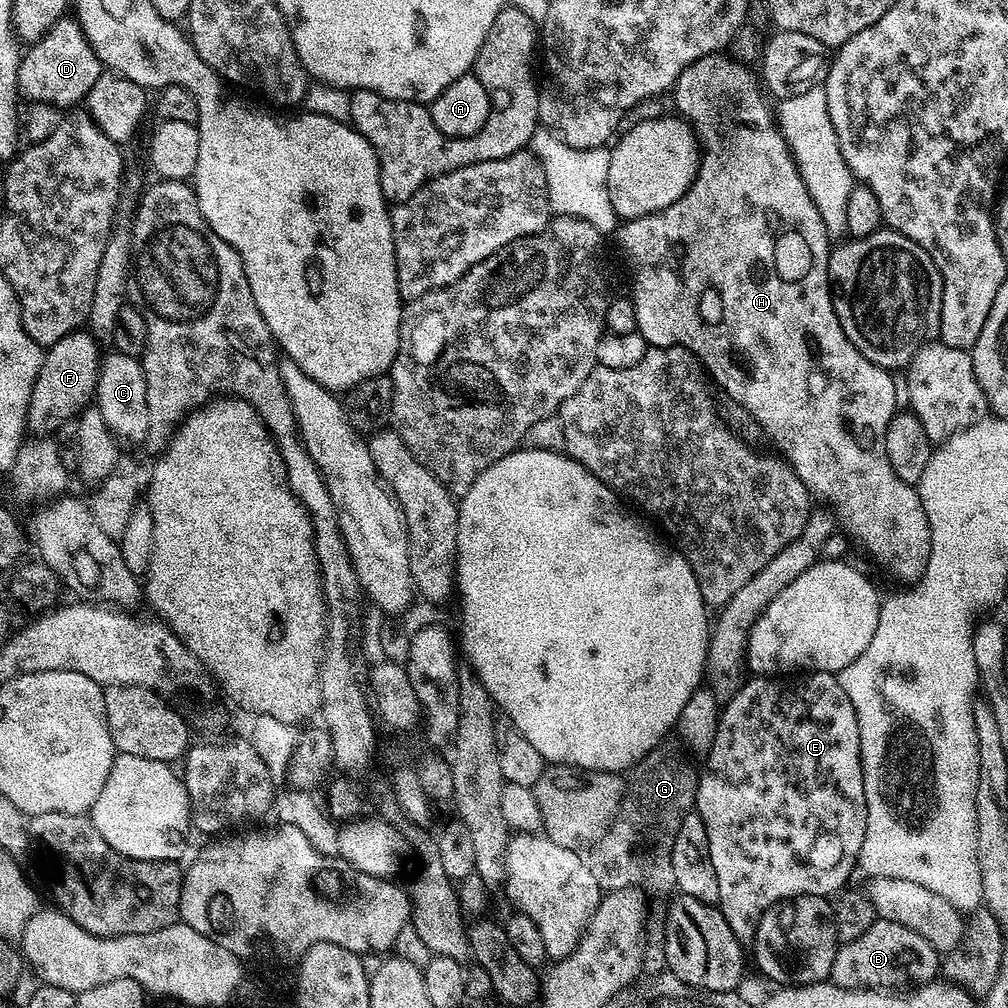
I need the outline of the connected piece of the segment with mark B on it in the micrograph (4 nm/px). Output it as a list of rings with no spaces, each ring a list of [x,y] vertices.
[[[879,918],[849,944],[840,944],[832,963],[831,983],[849,990],[896,990],[899,984],[923,986],[938,972],[938,953],[935,948],[913,931]]]

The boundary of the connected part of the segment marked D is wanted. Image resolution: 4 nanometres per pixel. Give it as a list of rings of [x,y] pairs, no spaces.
[[[61,18],[56,21],[55,26],[48,31],[43,40],[34,44],[28,53],[23,53],[20,61],[20,68],[16,71],[16,86],[21,97],[25,96],[25,101],[35,101],[37,104],[52,104],[61,110],[72,110],[76,103],[87,101],[88,91],[98,82],[102,74],[100,59],[96,57],[96,52],[88,45],[88,39],[84,36],[84,31],[79,23],[72,18]]]

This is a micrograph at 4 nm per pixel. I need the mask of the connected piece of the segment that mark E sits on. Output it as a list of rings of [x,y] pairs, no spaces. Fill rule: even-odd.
[[[808,672],[807,674],[781,674],[778,676],[757,676],[753,675],[751,678],[745,679],[744,684],[738,690],[738,694],[734,694],[734,698],[730,698],[727,704],[723,705],[722,711],[719,713],[719,720],[717,722],[717,730],[714,734],[713,744],[710,746],[707,755],[703,757],[704,762],[699,769],[698,775],[700,781],[696,787],[696,803],[694,811],[702,818],[702,826],[706,830],[706,838],[710,842],[710,862],[714,862],[714,874],[718,874],[718,898],[720,903],[718,905],[720,912],[726,918],[726,922],[730,926],[730,930],[736,936],[737,941],[748,942],[755,941],[756,928],[760,925],[760,920],[764,913],[776,904],[786,900],[791,900],[797,896],[822,896],[825,898],[831,897],[831,892],[836,891],[840,883],[851,874],[852,868],[857,867],[860,858],[860,846],[862,838],[866,832],[866,794],[864,793],[864,767],[860,764],[860,731],[858,730],[858,718],[854,706],[850,702],[850,698],[846,694],[846,690],[842,690],[839,679],[830,672]]]

